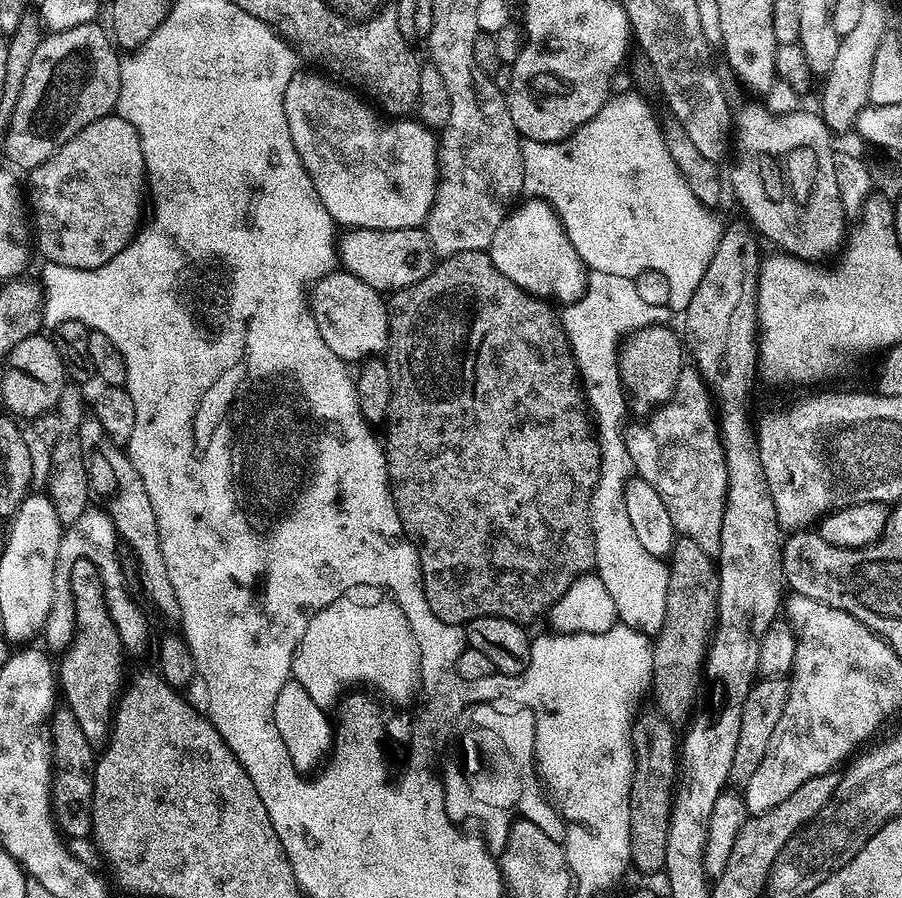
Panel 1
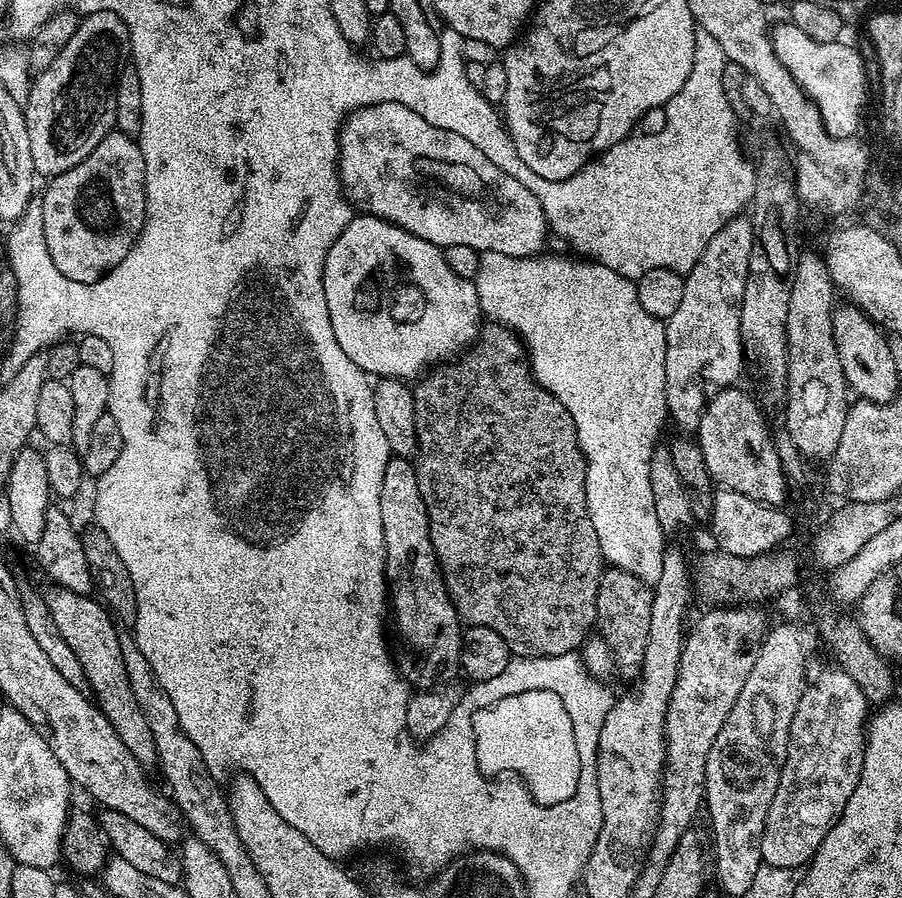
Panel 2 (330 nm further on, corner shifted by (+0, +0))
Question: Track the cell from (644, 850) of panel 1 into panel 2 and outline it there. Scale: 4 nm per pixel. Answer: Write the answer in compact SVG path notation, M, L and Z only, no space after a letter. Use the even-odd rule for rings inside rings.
M608 566L600 575L595 627L615 660L615 671L627 682L639 677L640 668L644 664L646 642L650 634L652 593L653 589L649 584L624 569Z

